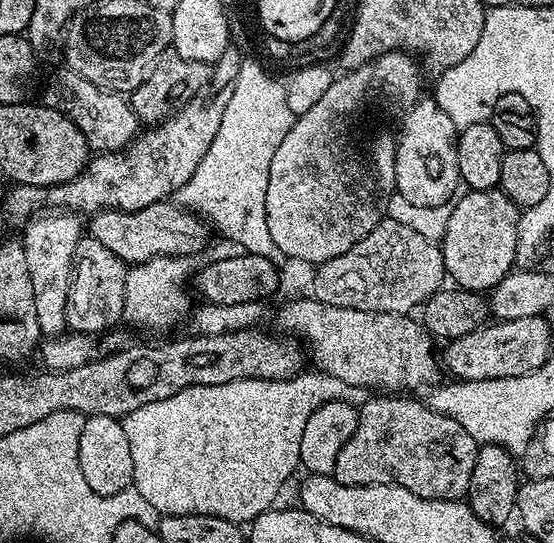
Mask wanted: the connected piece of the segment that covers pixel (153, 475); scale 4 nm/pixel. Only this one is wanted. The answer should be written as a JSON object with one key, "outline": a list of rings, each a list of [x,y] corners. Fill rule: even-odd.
{"outline":[[[301,371],[292,380],[263,381],[256,378],[243,378],[240,381],[222,383],[218,386],[196,385],[186,386],[173,397],[158,402],[146,403],[145,406],[123,416],[122,422],[126,439],[130,443],[131,458],[133,460],[132,485],[152,504],[161,515],[214,515],[218,519],[235,521],[237,523],[250,523],[258,515],[272,508],[274,497],[284,483],[289,482],[291,473],[301,468],[300,444],[302,431],[306,431],[306,419],[314,415],[314,403],[310,399],[310,383],[308,373]]]}

